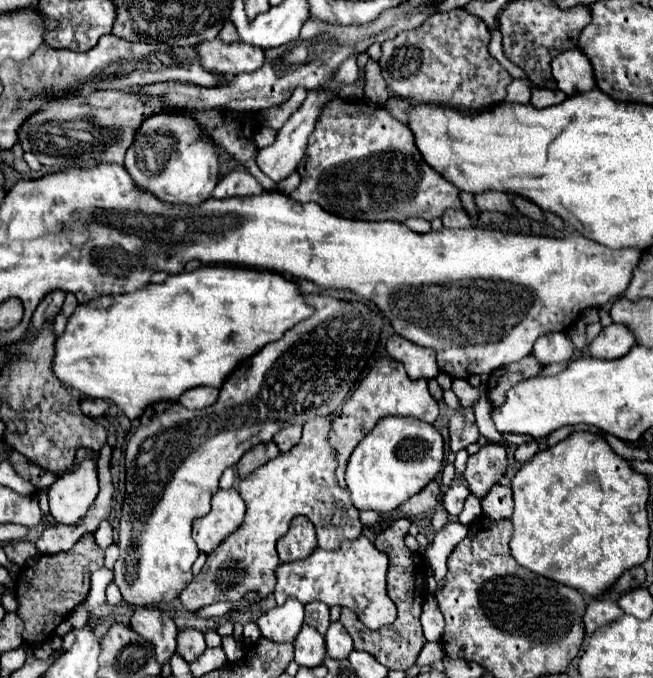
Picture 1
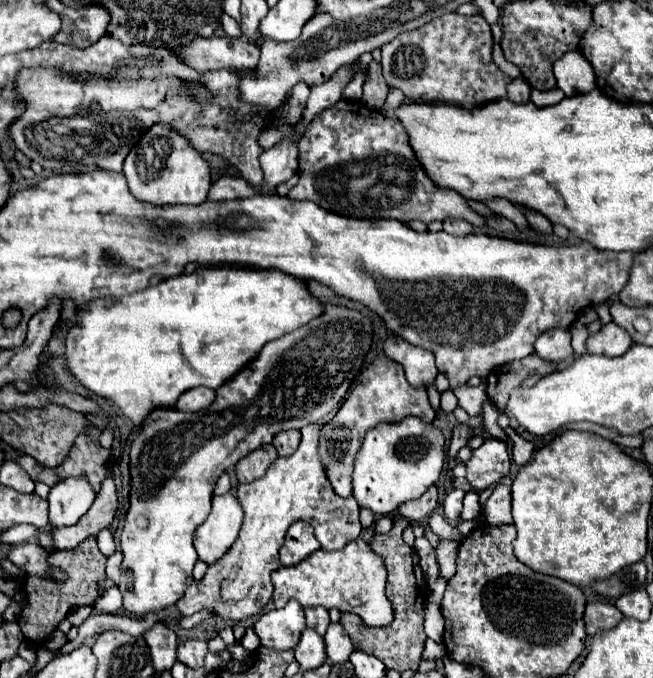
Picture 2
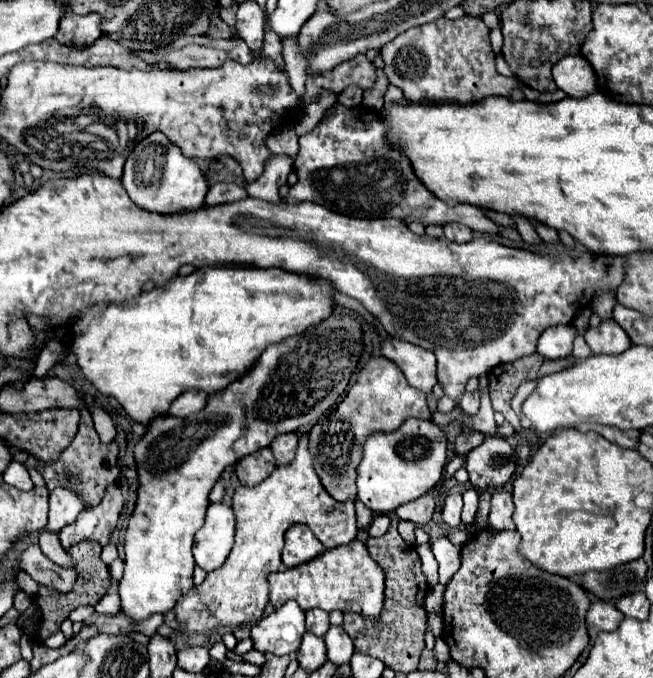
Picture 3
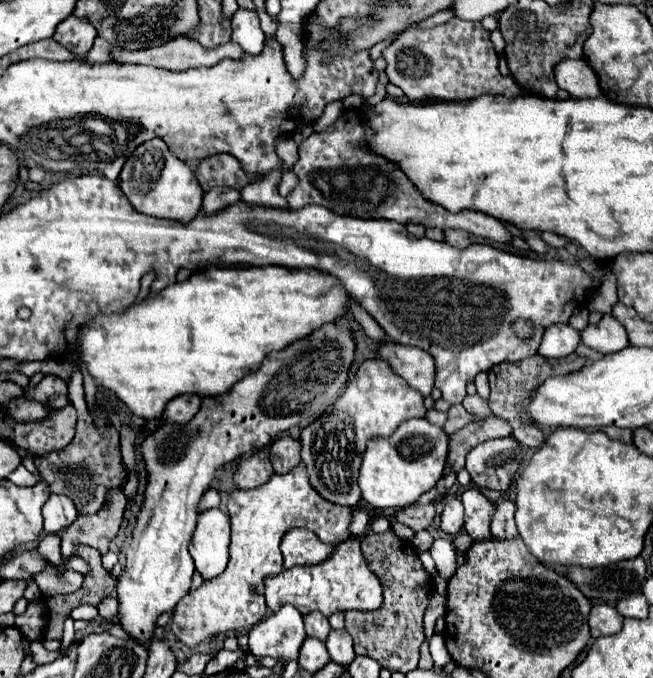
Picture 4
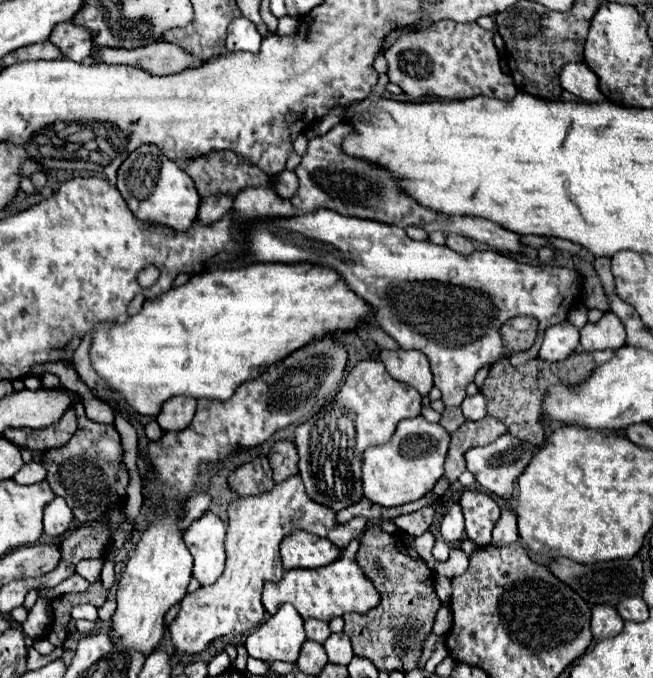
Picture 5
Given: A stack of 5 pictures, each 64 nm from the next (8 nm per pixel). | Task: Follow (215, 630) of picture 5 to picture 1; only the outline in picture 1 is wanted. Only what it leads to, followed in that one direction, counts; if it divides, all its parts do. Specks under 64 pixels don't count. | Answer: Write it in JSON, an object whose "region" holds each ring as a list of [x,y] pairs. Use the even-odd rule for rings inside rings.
{"region":[[[326,416],[308,420],[302,430],[302,440],[288,454],[276,456],[268,464],[260,466],[254,472],[254,476],[240,480],[238,492],[240,492],[240,498],[246,502],[246,518],[244,518],[242,526],[230,536],[230,540],[226,540],[224,546],[216,548],[216,552],[212,552],[212,556],[208,556],[202,572],[180,594],[180,602],[188,612],[196,612],[196,610],[200,610],[208,604],[220,602],[220,600],[230,602],[236,612],[246,612],[252,608],[252,604],[260,604],[268,594],[272,594],[274,584],[276,584],[274,570],[280,564],[280,558],[276,554],[276,542],[288,532],[288,526],[290,526],[292,518],[296,518],[296,516],[310,518],[310,522],[316,526],[318,546],[324,550],[338,550],[342,540],[346,540],[346,538],[354,540],[356,536],[360,536],[360,532],[362,532],[362,524],[358,518],[360,510],[354,506],[350,494],[336,484],[336,476],[334,476],[336,460],[334,460],[332,446],[328,444],[328,428],[330,428],[330,418],[326,418]],[[248,592],[254,592],[252,602],[248,598],[244,598]]]}

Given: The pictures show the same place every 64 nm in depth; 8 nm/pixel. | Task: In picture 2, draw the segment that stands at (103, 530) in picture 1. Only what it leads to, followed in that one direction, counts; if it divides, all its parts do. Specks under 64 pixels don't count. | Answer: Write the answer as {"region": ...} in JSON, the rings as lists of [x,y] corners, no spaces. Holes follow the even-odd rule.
{"region":[[[106,528],[104,532],[100,532],[100,536],[96,538],[98,540],[98,548],[100,548],[100,552],[108,558],[108,556],[112,556],[114,552],[116,552],[116,544],[114,544],[114,538],[112,538],[112,534],[110,534],[110,530]]]}

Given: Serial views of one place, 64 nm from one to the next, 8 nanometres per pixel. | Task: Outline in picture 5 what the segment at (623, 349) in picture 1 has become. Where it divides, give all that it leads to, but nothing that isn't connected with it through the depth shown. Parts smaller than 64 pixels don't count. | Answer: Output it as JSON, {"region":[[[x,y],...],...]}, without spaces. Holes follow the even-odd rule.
{"region":[[[606,312],[596,324],[586,324],[580,330],[580,346],[586,352],[594,352],[594,350],[618,350],[620,346],[624,346],[626,340],[626,332],[622,322],[618,320],[616,314]]]}

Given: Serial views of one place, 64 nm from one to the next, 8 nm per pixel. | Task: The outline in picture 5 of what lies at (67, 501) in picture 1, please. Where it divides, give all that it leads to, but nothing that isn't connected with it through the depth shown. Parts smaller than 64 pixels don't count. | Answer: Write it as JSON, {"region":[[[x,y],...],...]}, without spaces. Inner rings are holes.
{"region":[[[54,498],[44,510],[44,534],[58,538],[68,532],[72,522],[72,512],[64,498]]]}

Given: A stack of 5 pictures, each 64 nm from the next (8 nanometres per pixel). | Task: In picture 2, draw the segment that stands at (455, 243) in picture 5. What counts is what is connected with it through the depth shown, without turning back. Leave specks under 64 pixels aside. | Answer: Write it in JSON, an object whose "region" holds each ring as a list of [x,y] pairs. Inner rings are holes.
{"region":[[[448,218],[448,220],[444,220],[444,232],[454,234],[454,236],[468,236],[468,234],[474,232],[474,226],[468,224],[468,222],[464,222],[464,220],[452,220],[452,218]]]}

